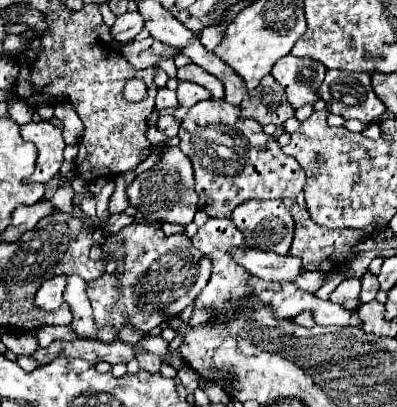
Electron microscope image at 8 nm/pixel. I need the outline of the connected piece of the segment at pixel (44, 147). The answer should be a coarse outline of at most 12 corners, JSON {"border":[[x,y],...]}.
{"border":[[49,121],[21,125],[39,149],[33,183],[49,183],[61,169],[65,141]]}

